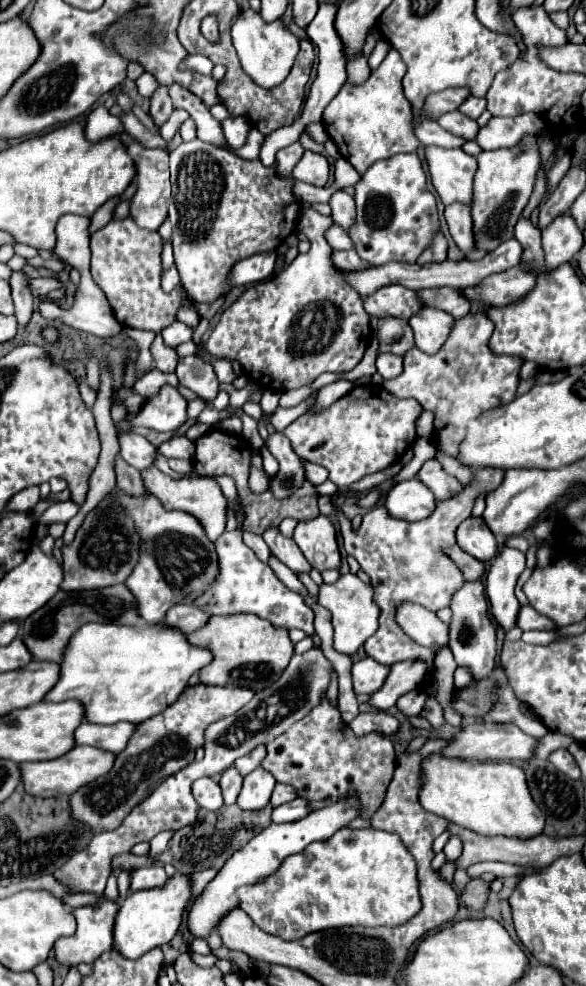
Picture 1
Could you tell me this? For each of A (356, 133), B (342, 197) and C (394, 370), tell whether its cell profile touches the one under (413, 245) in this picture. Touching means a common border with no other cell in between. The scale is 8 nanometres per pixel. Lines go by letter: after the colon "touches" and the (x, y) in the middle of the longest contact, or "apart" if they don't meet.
A: touches (386, 158)
B: touches (355, 214)
C: apart

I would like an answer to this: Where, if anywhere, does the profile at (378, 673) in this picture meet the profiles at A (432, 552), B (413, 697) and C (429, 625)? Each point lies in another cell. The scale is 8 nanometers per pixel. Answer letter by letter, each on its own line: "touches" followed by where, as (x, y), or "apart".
A: touches (378, 661)
B: apart
C: apart

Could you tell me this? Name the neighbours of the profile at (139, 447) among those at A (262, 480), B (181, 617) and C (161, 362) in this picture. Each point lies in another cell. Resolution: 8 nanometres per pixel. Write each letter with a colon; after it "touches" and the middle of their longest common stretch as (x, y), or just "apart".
A: apart
B: apart
C: apart

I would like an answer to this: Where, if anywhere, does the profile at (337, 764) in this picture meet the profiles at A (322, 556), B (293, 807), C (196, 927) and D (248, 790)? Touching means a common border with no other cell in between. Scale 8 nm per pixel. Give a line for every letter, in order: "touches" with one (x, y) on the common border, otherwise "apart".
A: apart
B: touches (307, 800)
C: touches (341, 797)
D: touches (270, 773)

